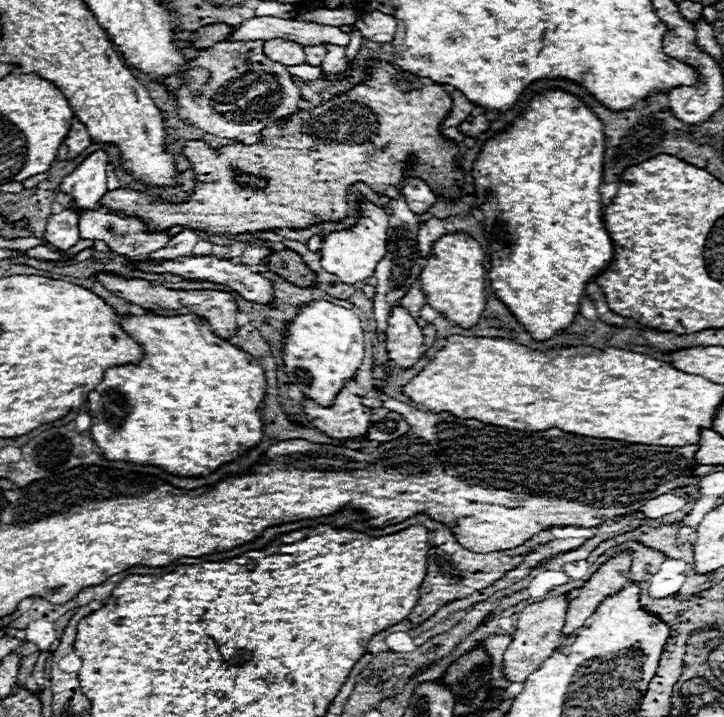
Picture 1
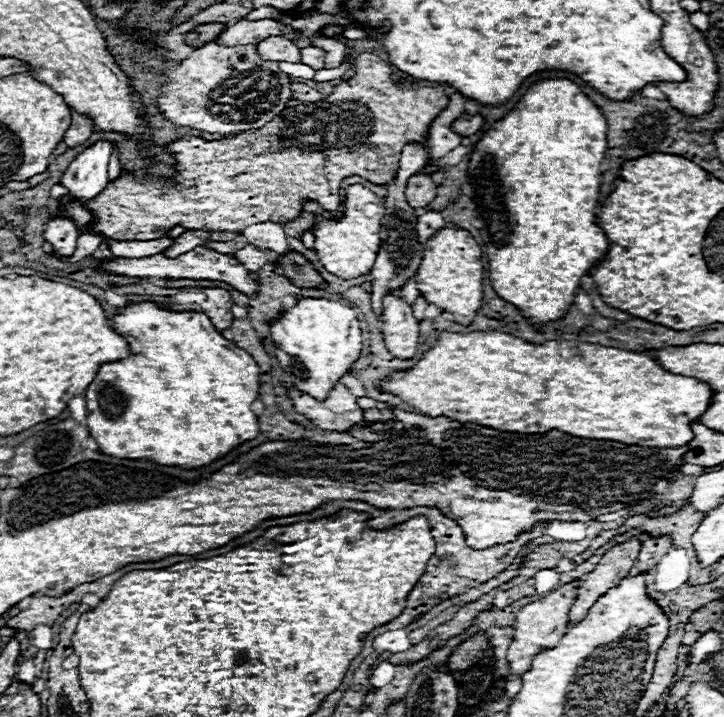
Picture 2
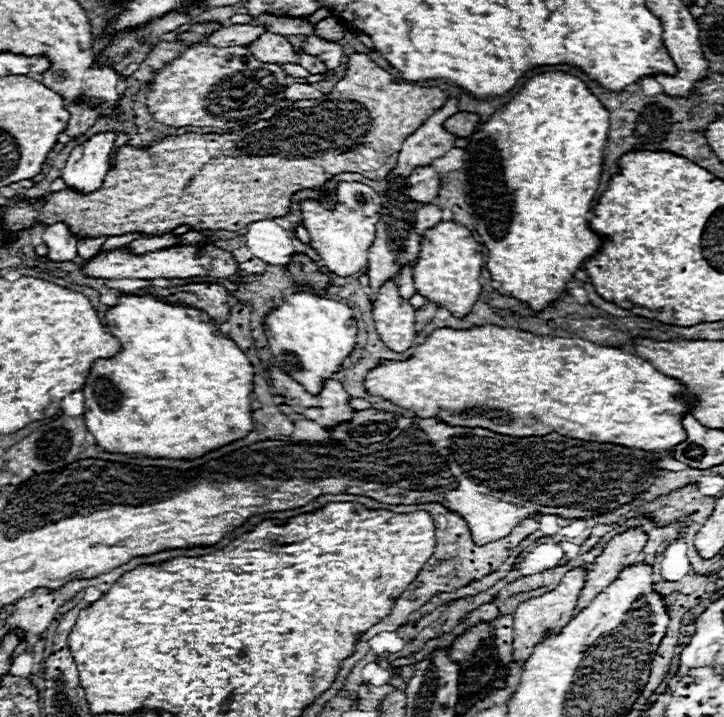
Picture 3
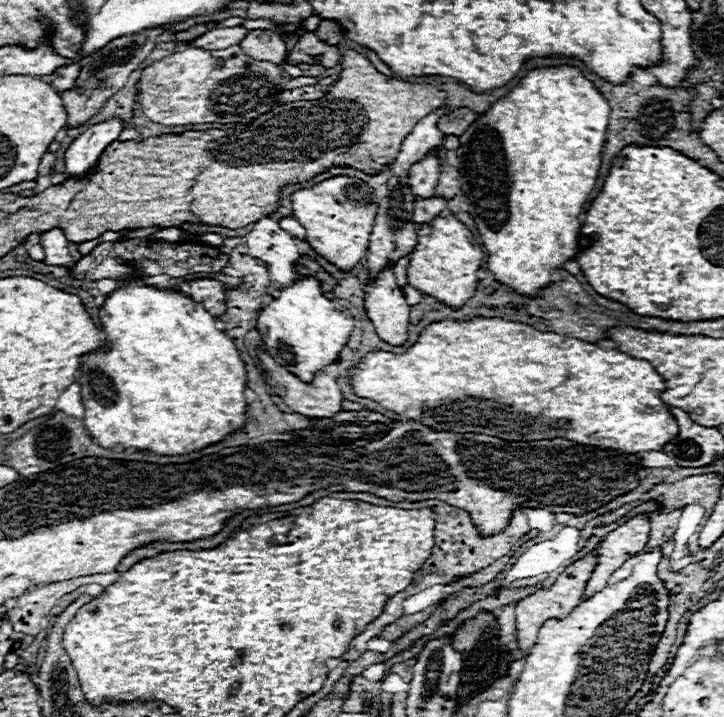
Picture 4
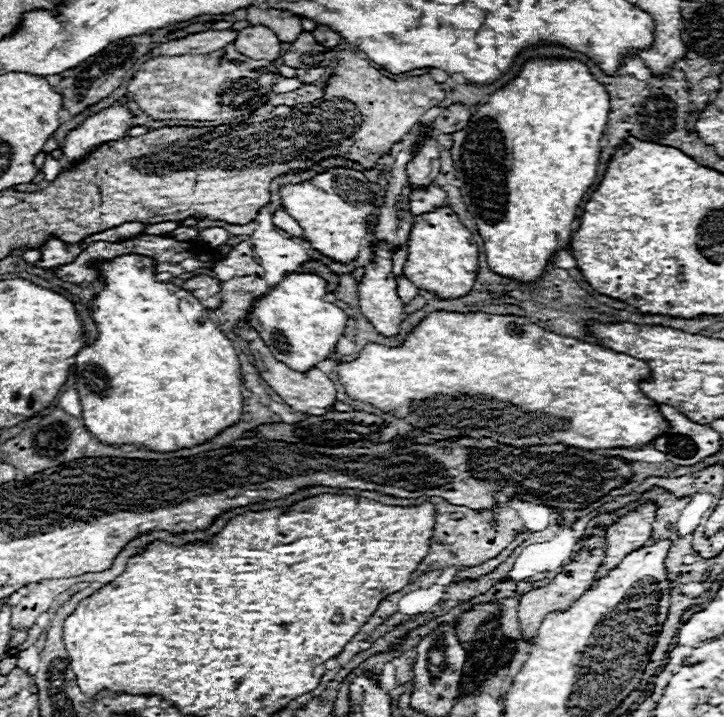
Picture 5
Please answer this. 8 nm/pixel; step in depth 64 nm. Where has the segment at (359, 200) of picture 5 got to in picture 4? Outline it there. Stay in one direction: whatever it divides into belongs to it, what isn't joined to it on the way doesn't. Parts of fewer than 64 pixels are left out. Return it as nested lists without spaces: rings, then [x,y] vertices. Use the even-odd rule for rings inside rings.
[[[332,176],[310,188],[292,192],[290,198],[294,218],[306,228],[308,244],[340,270],[354,268],[370,244],[370,232],[378,212],[374,190],[360,178]]]

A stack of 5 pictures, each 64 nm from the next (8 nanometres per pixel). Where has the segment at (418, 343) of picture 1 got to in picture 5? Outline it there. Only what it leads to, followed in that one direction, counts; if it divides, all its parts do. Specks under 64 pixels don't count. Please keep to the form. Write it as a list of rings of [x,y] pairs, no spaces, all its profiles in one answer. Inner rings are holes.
[[[378,242],[374,246],[374,258],[370,264],[364,266],[364,276],[358,282],[358,302],[360,302],[360,312],[372,326],[384,334],[384,336],[396,336],[398,326],[404,318],[404,304],[396,294],[396,278],[392,274],[392,252],[386,242]]]

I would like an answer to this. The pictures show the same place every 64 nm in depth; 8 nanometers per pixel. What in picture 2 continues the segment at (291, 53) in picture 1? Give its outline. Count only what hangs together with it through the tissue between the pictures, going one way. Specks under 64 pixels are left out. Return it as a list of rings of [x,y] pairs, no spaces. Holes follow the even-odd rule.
[[[268,36],[256,44],[256,52],[262,60],[276,62],[300,62],[300,48],[284,36]]]

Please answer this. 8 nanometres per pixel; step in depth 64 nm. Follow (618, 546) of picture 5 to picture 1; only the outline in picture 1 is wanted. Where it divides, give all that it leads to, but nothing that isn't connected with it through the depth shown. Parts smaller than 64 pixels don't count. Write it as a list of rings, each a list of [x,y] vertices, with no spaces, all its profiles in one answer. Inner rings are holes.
[[[622,550],[610,560],[606,560],[586,582],[582,588],[576,590],[574,600],[568,606],[566,612],[566,624],[562,628],[562,634],[568,636],[576,628],[584,624],[588,616],[596,610],[596,606],[608,598],[610,594],[618,592],[628,582],[628,572],[632,566],[632,550]]]

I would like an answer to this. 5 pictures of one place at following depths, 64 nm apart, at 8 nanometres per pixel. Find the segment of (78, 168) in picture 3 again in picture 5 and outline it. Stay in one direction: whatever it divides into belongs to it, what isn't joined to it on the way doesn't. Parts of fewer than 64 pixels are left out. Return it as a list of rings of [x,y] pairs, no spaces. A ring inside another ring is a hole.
[[[114,102],[110,108],[104,108],[96,114],[86,116],[74,130],[70,130],[64,138],[62,150],[68,162],[80,160],[92,146],[120,140],[126,136],[130,128],[134,128],[132,122],[134,114],[128,104]]]

